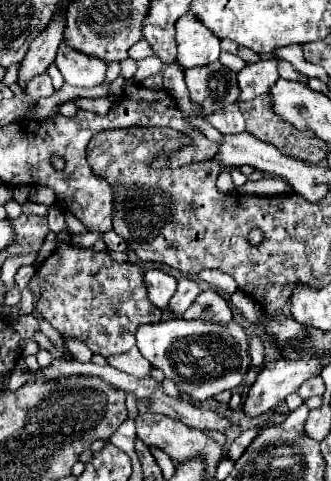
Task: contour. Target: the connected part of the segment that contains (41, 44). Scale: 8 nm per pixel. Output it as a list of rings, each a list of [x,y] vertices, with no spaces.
[[[64,16],[62,18],[54,18],[46,30],[42,30],[42,34],[30,44],[24,60],[20,62],[20,70],[18,70],[18,86],[26,88],[26,84],[48,70],[48,66],[54,62],[56,58],[56,50],[62,42],[62,28],[64,28]]]

